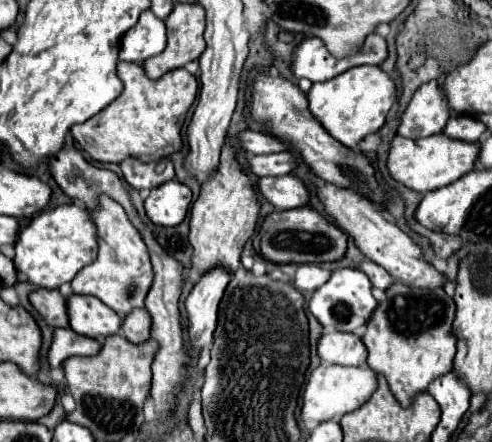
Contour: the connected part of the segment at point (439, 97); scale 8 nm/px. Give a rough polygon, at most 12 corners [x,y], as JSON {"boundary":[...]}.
{"boundary":[[437,79],[421,85],[399,135],[441,133],[451,113]]}

